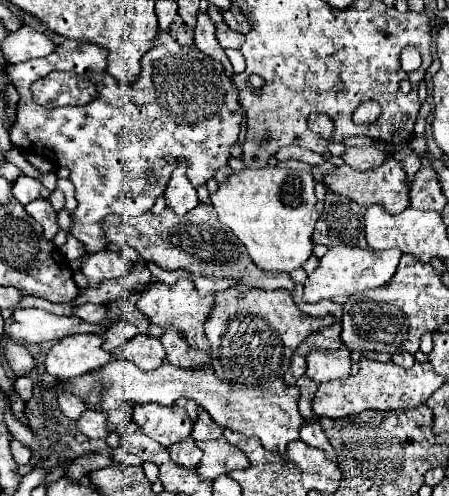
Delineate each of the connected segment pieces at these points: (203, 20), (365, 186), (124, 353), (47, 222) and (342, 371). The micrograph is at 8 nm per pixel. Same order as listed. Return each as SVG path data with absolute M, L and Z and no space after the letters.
M200 14L200 16L198 16L198 24L196 24L196 32L194 32L194 46L196 46L200 52L204 52L206 56L210 56L210 58L222 62L226 74L228 74L228 76L234 76L232 64L230 64L228 56L224 54L224 50L220 48L218 40L216 40L216 36L214 36L214 24L212 24L212 20L210 20L208 14Z
M388 158L382 166L366 170L366 172L358 172L358 170L342 164L334 172L324 172L324 184L330 192L344 196L344 198L350 198L356 204L362 204L362 206L382 204L386 208L386 212L390 212L390 214L400 214L404 208L410 206L406 174L404 174L402 166L392 158Z
M136 336L134 340L122 344L122 348L116 348L110 354L116 360L120 360L120 358L132 360L142 370L156 370L164 362L162 342L152 336Z
M34 200L34 202L26 204L26 212L44 228L46 240L52 240L56 236L56 232L58 232L56 212L48 200Z
M312 350L308 354L306 376L318 384L350 376L350 350Z

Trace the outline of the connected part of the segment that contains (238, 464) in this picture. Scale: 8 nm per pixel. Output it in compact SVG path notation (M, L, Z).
M222 436L216 438L216 440L208 440L208 442L196 442L196 446L204 452L200 466L196 470L200 478L214 480L216 476L228 474L232 470L248 468L246 454L240 452L238 448L234 448Z

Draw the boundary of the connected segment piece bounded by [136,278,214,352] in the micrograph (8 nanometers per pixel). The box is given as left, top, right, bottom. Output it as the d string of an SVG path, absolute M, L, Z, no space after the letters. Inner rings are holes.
M182 278L172 286L162 284L162 282L154 282L144 292L140 292L138 302L136 302L136 308L148 318L148 322L152 322L160 328L166 328L166 326L176 328L176 332L180 332L180 336L186 340L186 344L190 348L204 350L204 352L210 350L210 344L204 336L204 322L208 320L212 306L214 306L214 300L200 296L188 278Z

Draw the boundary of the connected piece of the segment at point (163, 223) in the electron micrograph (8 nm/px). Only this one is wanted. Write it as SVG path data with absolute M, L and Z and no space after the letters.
M200 202L194 210L186 216L178 218L172 210L164 210L162 214L146 212L138 218L122 218L122 216L106 216L102 222L104 236L116 246L130 246L134 248L144 260L152 260L160 264L164 270L186 270L192 276L214 276L214 278L234 278L238 284L258 288L258 290L294 290L294 282L288 274L272 274L260 270L250 256L242 242L218 222L214 206Z

